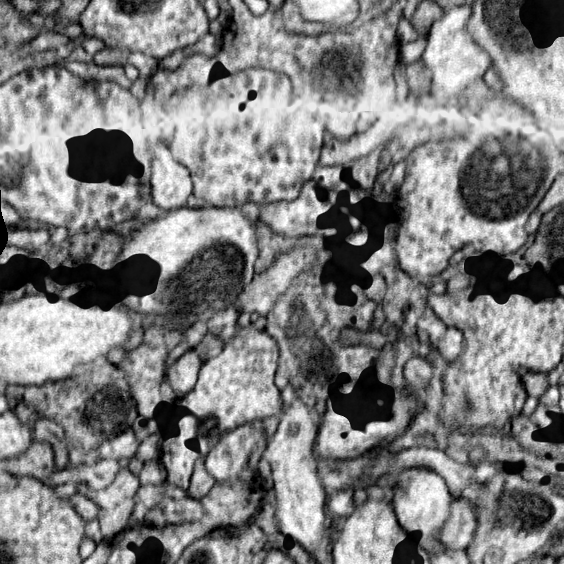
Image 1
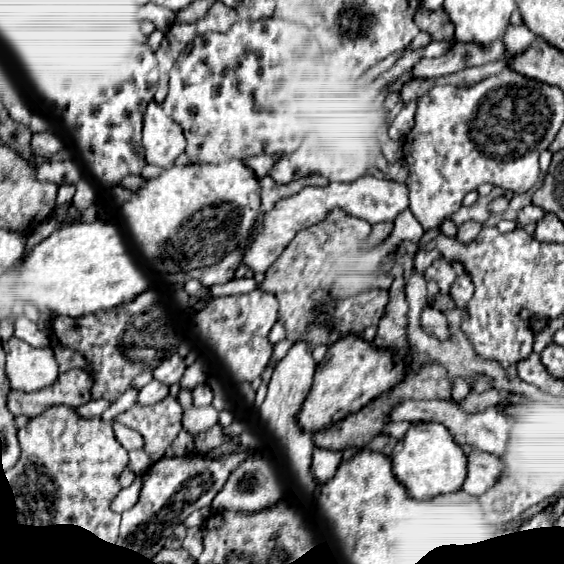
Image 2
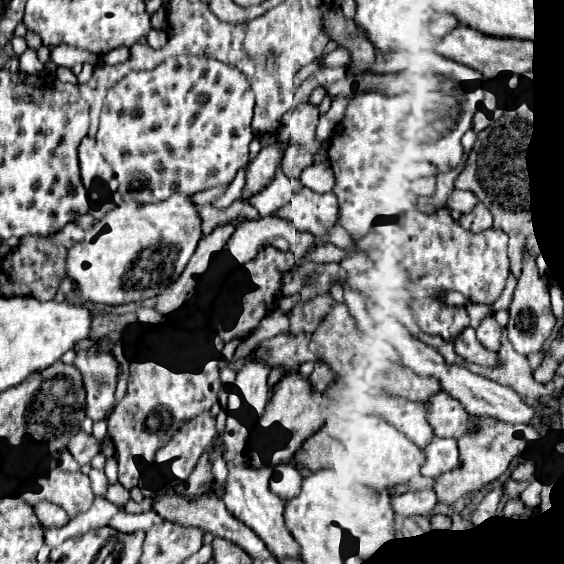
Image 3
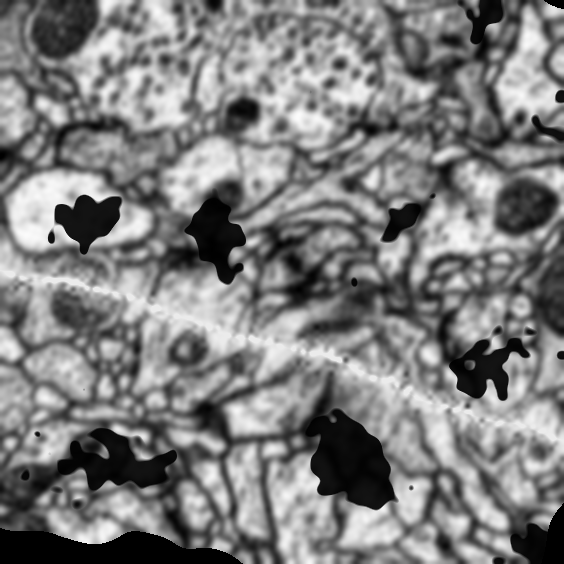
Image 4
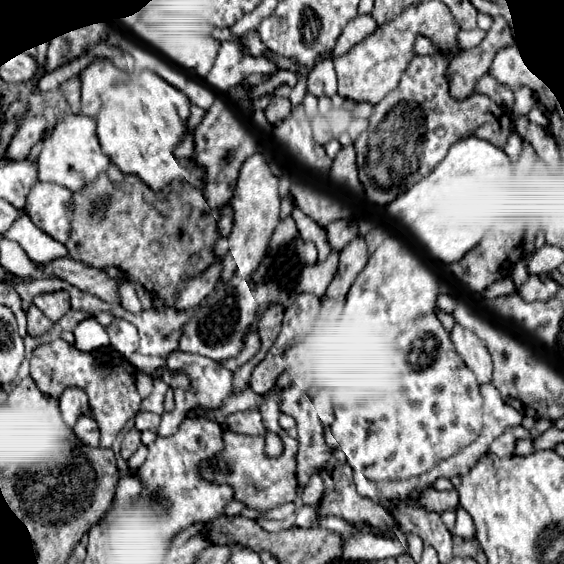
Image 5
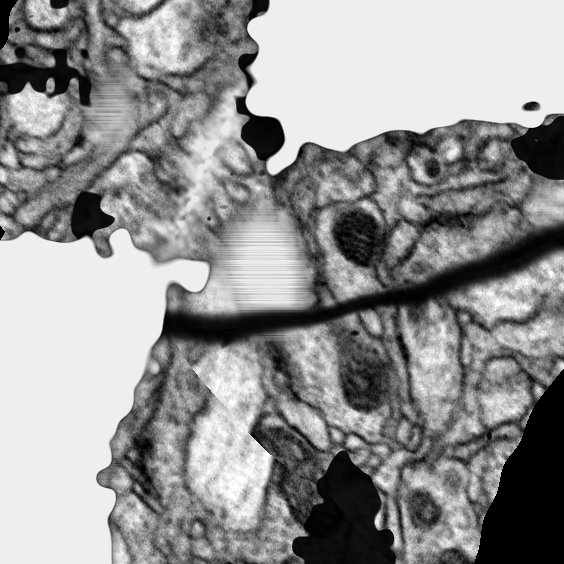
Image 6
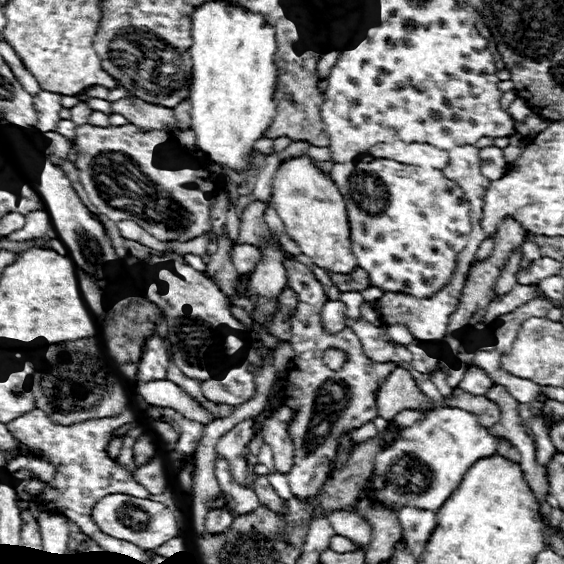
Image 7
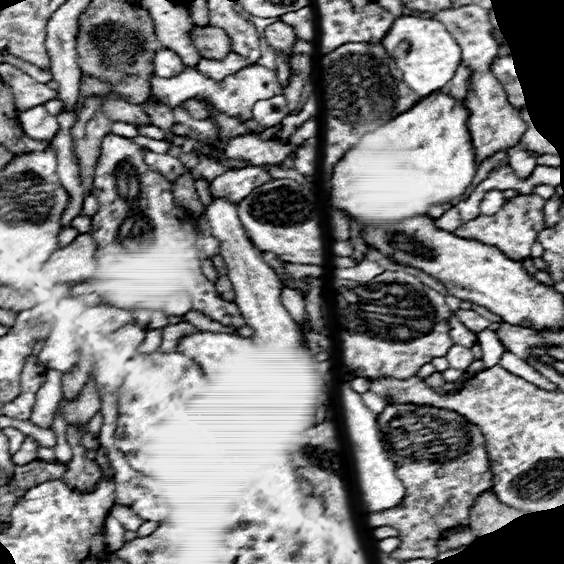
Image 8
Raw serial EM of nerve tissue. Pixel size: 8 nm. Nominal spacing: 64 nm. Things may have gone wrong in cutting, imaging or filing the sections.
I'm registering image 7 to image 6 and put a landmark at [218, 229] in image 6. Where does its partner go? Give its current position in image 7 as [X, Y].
[332, 292]

